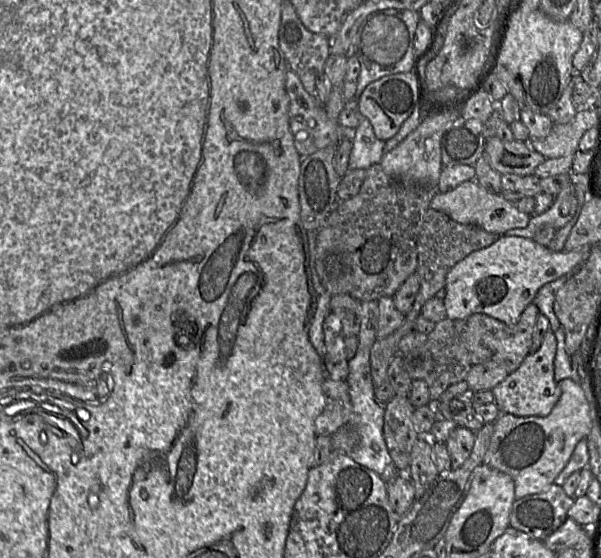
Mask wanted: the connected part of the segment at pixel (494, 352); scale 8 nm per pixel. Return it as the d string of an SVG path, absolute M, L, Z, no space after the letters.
M531 303L524 309L515 325L507 325L482 313L471 315L466 319L466 345L471 364L495 361L504 364L509 373L515 371L530 353L532 335L539 314L538 307Z

